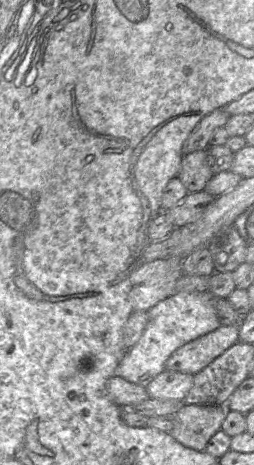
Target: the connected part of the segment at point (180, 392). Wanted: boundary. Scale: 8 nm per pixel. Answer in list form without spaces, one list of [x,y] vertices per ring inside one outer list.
[[[165,370],[157,375],[147,391],[150,398],[161,400],[184,400],[193,385],[194,375]]]

